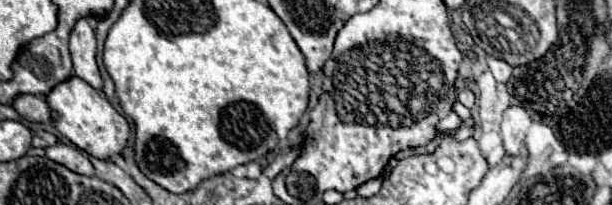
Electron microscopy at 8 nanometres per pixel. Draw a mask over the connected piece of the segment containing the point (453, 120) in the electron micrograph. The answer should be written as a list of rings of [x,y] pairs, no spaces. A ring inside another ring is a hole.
[[[452,110],[446,118],[442,118],[442,120],[438,122],[438,126],[436,126],[436,134],[442,134],[442,132],[454,132],[454,130],[460,128],[460,124],[462,124],[460,116]]]

